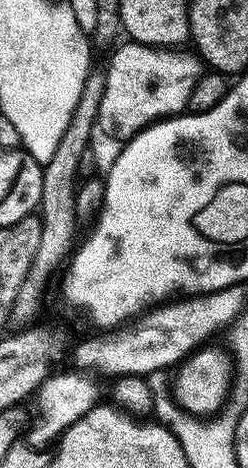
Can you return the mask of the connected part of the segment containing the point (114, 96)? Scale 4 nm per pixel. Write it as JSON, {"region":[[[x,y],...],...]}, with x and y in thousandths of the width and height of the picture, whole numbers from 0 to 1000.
{"region":[[[500,88],[419,152],[427,199],[411,199],[387,252],[399,278],[452,297],[512,301],[585,271],[730,244],[810,158],[810,128],[786,115],[754,118],[742,105],[641,105]]]}

